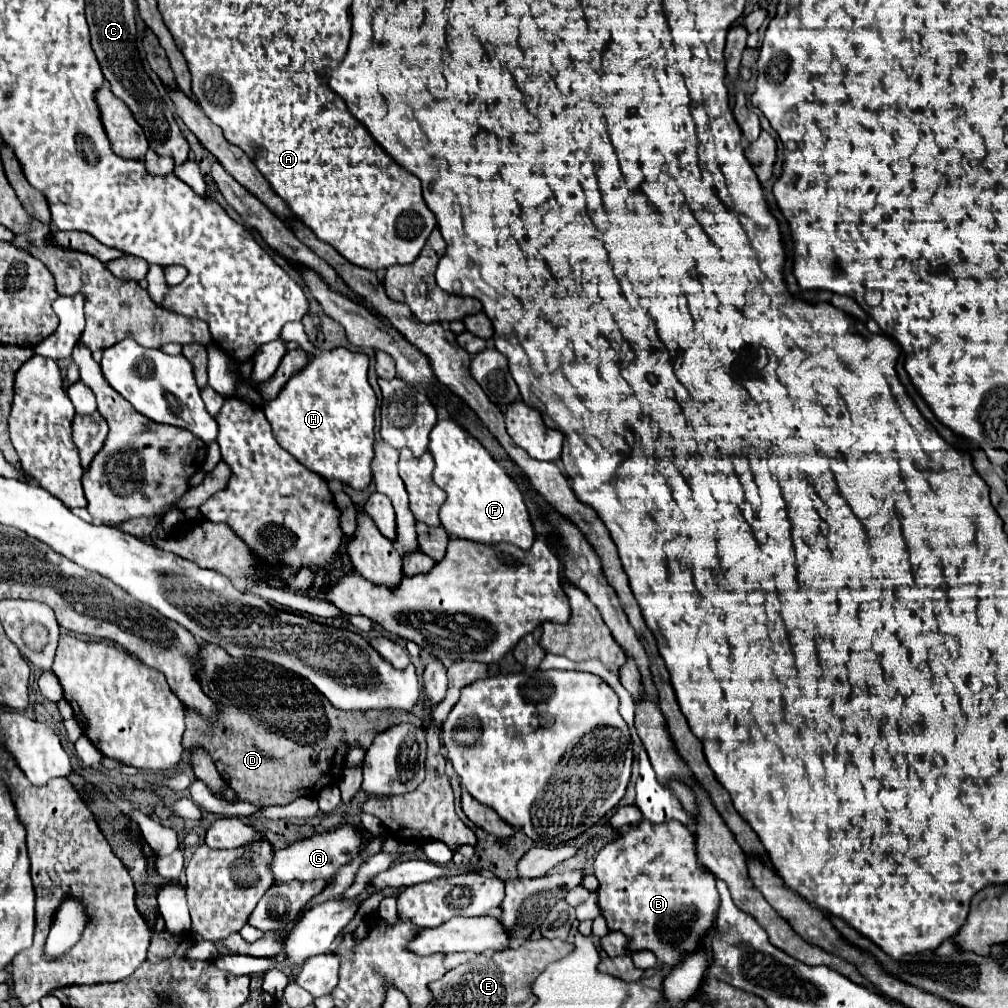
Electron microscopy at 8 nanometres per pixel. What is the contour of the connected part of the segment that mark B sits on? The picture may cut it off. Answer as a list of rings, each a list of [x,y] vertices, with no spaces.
[[[642,819],[620,831],[620,835],[604,845],[594,861],[594,875],[600,881],[598,905],[610,927],[610,931],[622,931],[632,939],[630,949],[648,949],[666,967],[678,963],[678,959],[696,947],[700,935],[706,935],[712,927],[714,913],[718,911],[718,891],[714,875],[702,867],[694,851],[694,833],[680,821],[648,823]]]

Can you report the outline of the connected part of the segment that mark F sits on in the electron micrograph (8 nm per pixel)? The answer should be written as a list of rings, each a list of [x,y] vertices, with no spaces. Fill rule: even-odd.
[[[438,421],[430,433],[430,447],[434,455],[434,483],[446,491],[446,501],[440,507],[440,521],[448,535],[492,545],[512,543],[520,549],[530,549],[536,533],[516,481],[502,469],[500,463],[488,455],[484,445],[474,439],[456,421]]]

